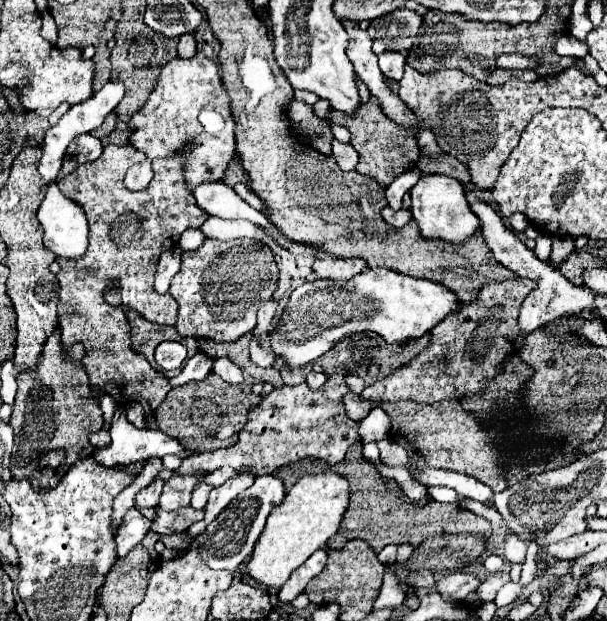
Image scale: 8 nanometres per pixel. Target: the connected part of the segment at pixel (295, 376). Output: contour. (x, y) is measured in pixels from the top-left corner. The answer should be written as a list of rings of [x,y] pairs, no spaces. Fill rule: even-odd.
[[[313,363],[305,365],[305,367],[299,367],[299,369],[289,369],[289,367],[283,367],[281,369],[281,377],[285,381],[285,385],[299,385],[305,381],[305,377],[309,375],[309,371],[313,369]]]

